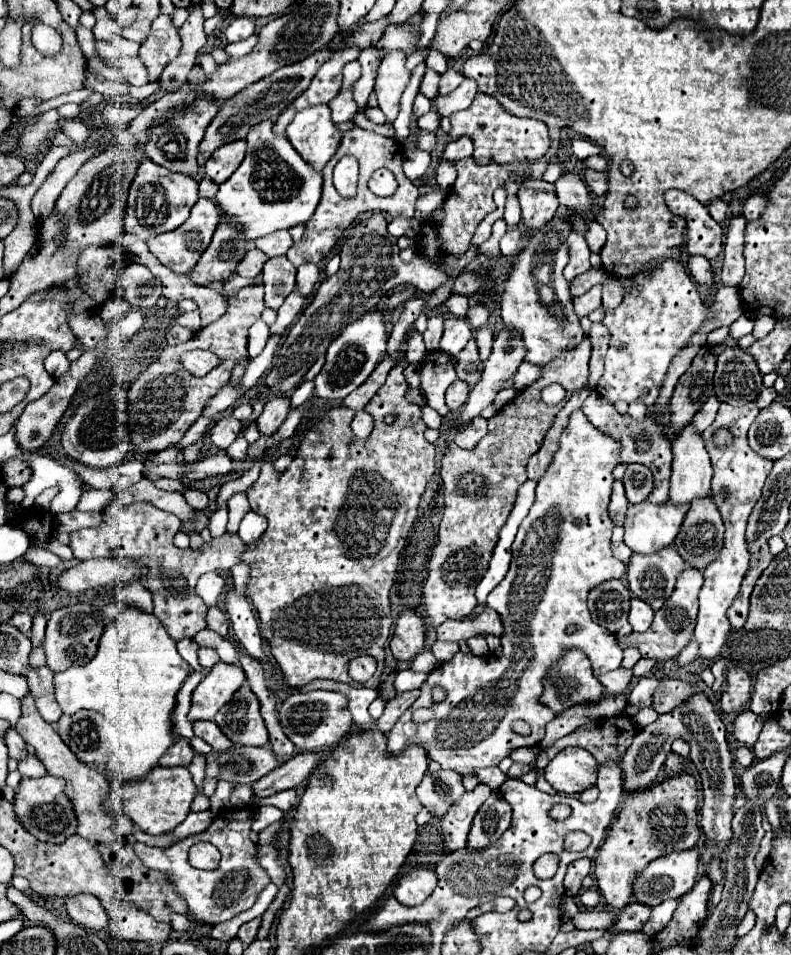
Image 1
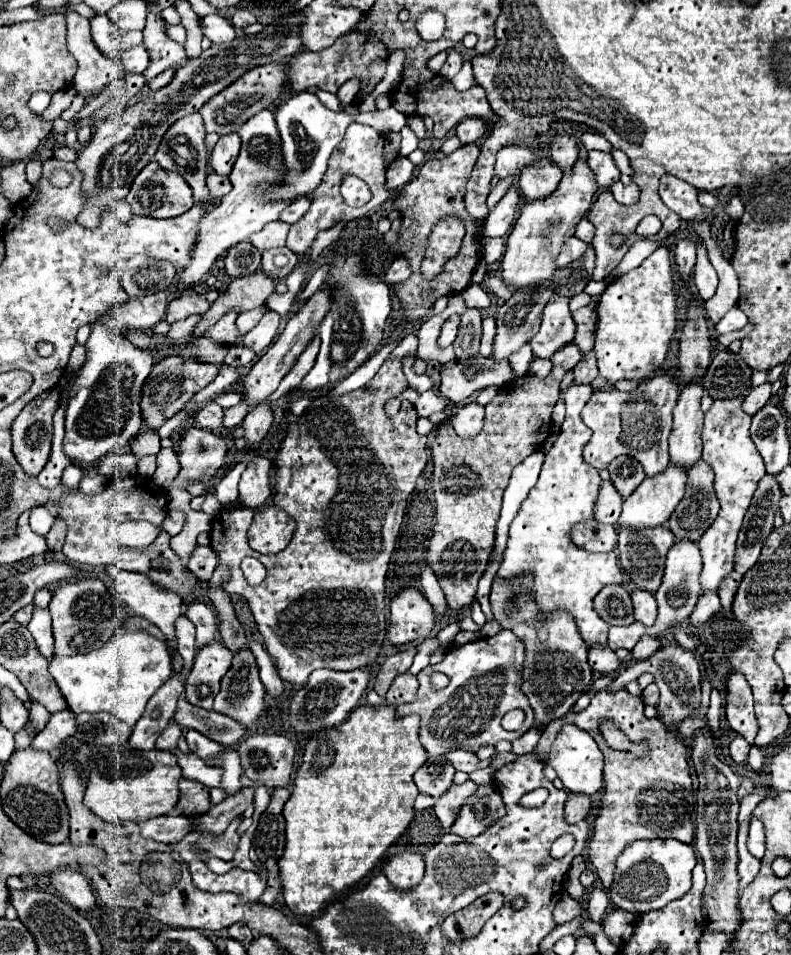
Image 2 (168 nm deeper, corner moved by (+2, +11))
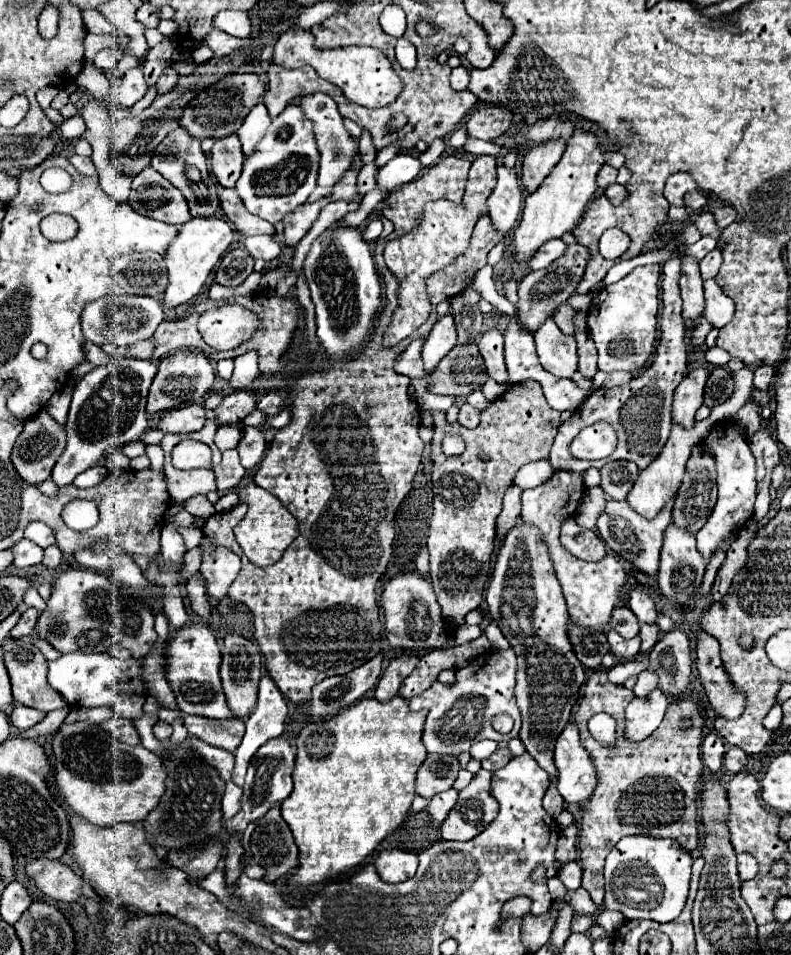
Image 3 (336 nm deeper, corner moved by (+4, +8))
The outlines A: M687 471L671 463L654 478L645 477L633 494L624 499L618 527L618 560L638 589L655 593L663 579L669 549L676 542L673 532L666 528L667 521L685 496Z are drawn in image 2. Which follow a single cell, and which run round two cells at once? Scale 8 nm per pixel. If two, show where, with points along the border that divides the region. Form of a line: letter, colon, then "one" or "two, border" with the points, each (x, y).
A: two, border (665, 525), (636, 528), (621, 526), (618, 528)

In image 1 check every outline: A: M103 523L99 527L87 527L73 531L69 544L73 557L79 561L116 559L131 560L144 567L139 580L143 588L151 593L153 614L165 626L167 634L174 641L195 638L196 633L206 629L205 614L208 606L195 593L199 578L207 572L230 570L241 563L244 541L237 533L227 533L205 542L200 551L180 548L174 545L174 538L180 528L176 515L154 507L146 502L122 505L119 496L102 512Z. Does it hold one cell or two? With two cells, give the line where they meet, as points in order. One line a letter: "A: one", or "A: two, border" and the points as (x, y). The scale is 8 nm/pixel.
A: one

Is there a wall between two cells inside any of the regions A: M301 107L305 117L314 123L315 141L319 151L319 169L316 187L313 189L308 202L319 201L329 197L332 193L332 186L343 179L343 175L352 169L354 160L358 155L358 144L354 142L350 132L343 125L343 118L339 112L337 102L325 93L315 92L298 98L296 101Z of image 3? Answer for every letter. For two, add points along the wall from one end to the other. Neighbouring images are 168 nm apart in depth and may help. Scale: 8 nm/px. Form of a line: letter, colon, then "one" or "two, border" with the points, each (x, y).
A: one

